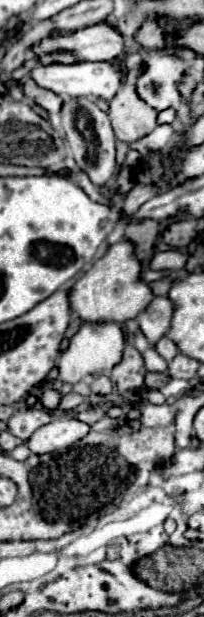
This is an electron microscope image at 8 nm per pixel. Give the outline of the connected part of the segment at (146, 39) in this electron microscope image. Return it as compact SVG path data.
M149 19L143 23L143 27L137 33L137 43L141 43L143 47L163 47L165 45L165 37L163 37L163 21L155 21Z

